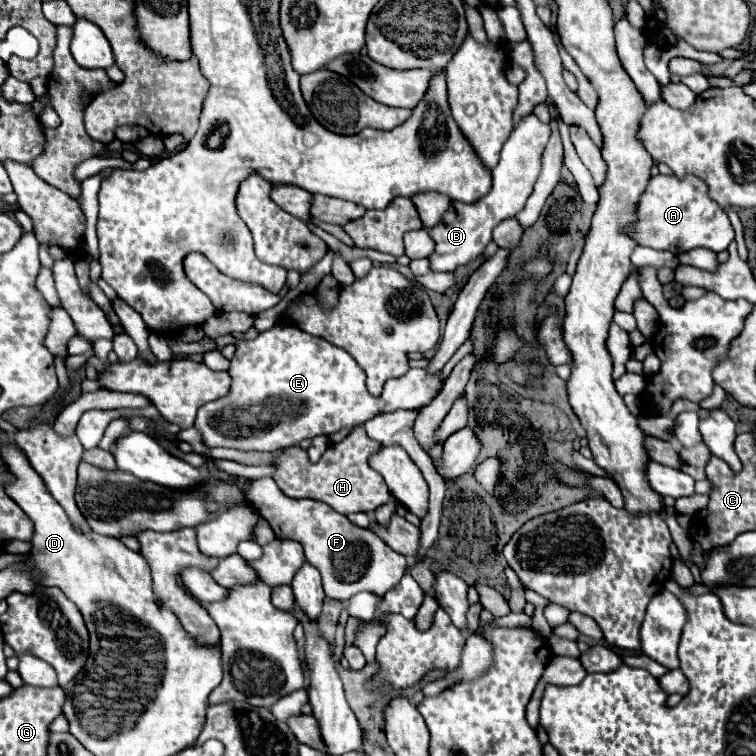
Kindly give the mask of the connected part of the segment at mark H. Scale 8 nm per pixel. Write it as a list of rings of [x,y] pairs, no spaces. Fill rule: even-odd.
[[[354,427],[354,431],[344,441],[330,445],[318,463],[310,463],[308,453],[300,447],[282,449],[280,457],[274,461],[276,471],[272,479],[288,497],[316,499],[342,515],[358,511],[374,513],[378,507],[390,501],[390,491],[384,487],[384,479],[380,479],[380,473],[368,467],[368,455],[378,449],[380,443],[368,439],[368,435],[364,435],[364,427]]]

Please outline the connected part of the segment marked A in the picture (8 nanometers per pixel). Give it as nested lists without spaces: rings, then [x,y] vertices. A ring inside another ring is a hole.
[[[656,175],[648,181],[646,191],[638,199],[636,205],[636,221],[624,229],[628,237],[632,237],[638,245],[670,251],[676,257],[684,251],[704,247],[714,253],[726,251],[734,241],[734,229],[726,217],[726,213],[718,207],[716,201],[708,197],[706,185],[694,175]]]

